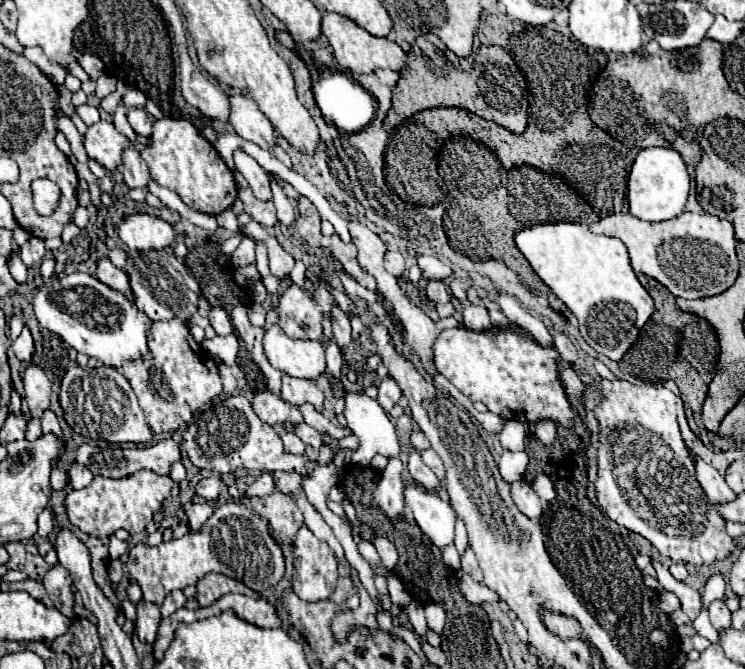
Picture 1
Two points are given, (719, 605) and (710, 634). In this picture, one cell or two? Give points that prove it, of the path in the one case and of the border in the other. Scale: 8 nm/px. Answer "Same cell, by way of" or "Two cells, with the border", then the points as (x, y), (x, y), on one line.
Two cells, with the border (707, 609), (711, 624), (715, 627), (715, 630), (718, 631)

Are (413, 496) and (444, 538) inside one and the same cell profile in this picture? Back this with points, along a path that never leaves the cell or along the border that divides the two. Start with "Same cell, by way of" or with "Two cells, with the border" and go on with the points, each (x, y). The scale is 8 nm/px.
Same cell, by way of (425, 517)

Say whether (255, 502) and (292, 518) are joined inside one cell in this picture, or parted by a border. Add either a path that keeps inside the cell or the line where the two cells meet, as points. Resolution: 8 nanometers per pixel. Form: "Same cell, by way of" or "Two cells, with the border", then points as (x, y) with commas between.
Same cell, by way of (265, 512)

